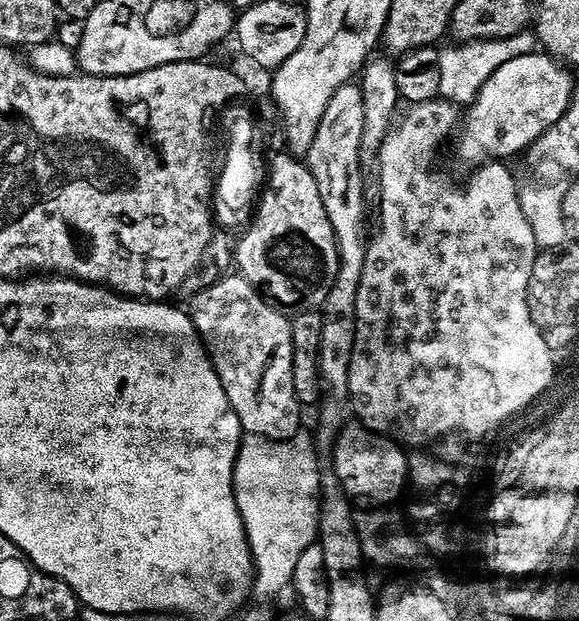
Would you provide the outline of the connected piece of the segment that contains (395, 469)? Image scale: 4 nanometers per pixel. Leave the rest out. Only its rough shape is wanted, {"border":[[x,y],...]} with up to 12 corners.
{"border":[[360,422],[333,444],[350,501],[389,506],[407,488],[402,445]]}

